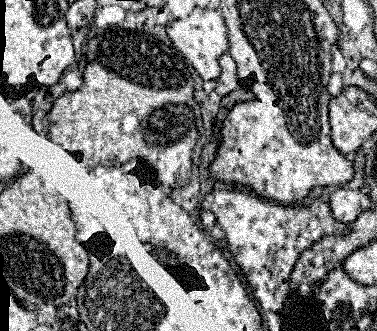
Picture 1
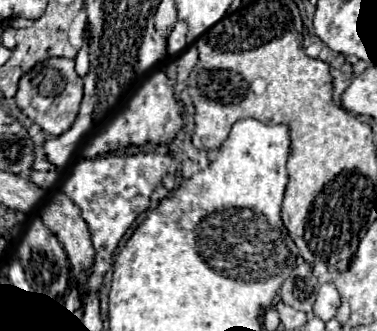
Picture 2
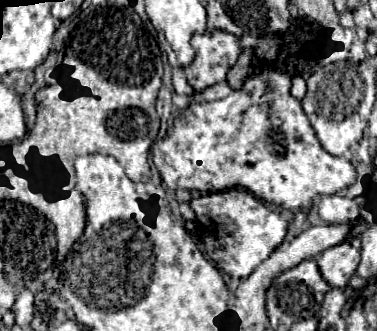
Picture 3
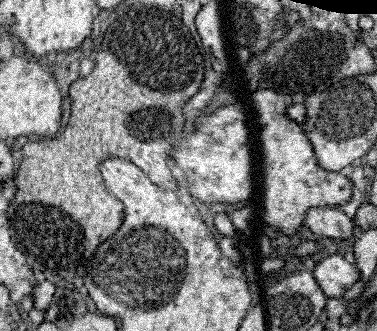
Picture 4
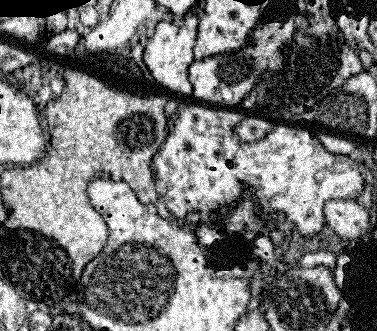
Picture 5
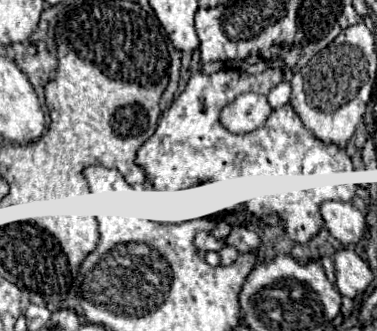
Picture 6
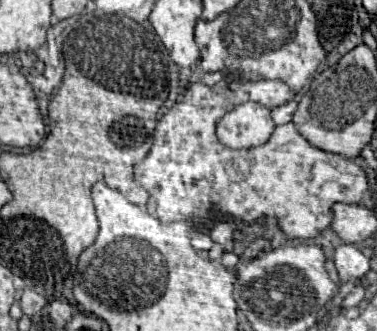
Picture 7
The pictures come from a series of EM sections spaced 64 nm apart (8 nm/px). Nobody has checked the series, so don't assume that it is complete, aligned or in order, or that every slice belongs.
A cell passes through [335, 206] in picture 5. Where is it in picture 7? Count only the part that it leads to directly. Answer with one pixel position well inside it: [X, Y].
[353, 223]

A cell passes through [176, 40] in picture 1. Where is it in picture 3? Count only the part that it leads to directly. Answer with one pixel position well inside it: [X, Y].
[176, 11]

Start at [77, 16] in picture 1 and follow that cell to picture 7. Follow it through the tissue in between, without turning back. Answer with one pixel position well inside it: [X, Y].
[65, 5]

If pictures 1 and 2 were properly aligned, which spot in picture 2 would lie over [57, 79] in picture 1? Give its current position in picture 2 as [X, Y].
[329, 47]

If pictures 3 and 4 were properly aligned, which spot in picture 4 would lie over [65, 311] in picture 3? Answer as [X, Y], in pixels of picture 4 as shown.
[86, 305]

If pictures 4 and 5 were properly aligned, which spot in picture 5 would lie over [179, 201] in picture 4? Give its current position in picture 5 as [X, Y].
[157, 211]

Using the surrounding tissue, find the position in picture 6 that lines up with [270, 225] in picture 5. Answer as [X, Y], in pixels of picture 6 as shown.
[264, 222]

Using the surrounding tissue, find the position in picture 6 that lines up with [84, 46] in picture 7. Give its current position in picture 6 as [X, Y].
[80, 31]

